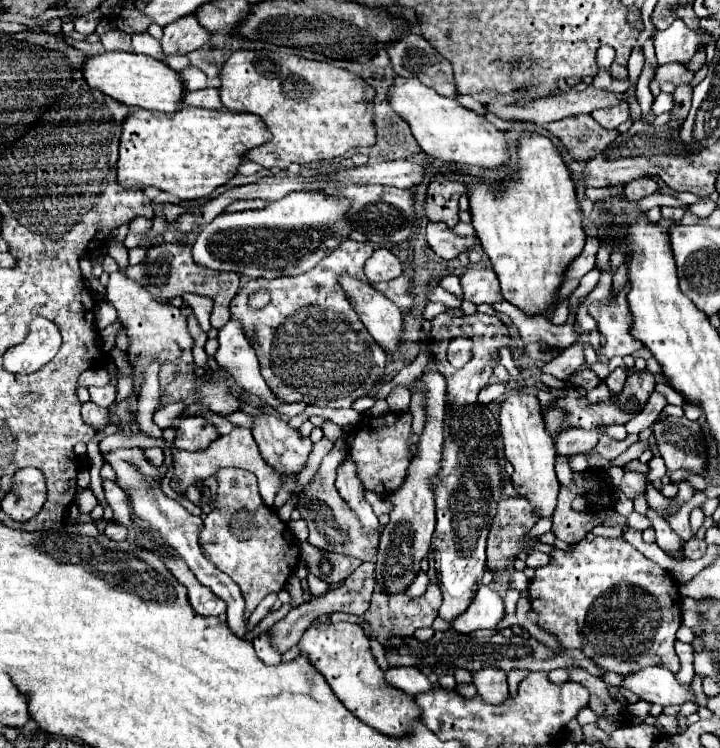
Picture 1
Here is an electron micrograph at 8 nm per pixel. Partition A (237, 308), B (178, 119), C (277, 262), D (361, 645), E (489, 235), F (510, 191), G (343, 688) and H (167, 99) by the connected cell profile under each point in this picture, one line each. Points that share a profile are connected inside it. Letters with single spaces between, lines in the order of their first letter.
A
B
C
D G
E F
H

